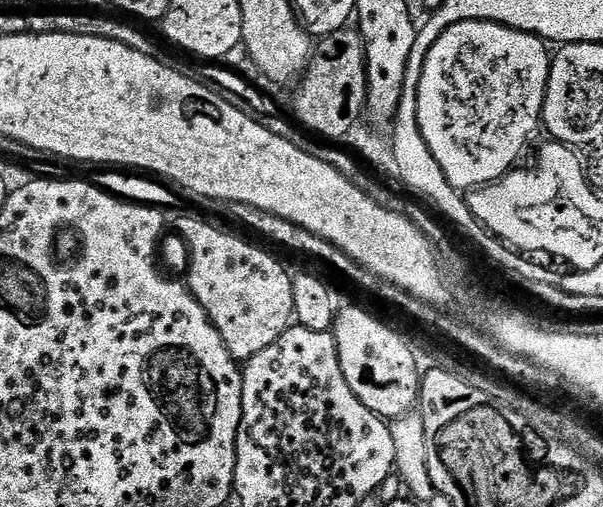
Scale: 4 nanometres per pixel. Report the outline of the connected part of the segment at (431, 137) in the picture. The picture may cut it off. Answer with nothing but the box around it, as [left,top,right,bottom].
[418,21,551,192]

